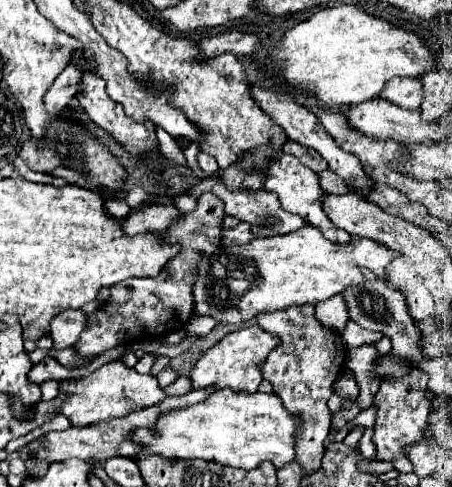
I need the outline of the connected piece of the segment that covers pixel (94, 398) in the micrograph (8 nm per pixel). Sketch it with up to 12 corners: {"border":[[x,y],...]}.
{"border":[[112,360],[60,382],[74,426],[118,418],[166,398],[154,376]]}

